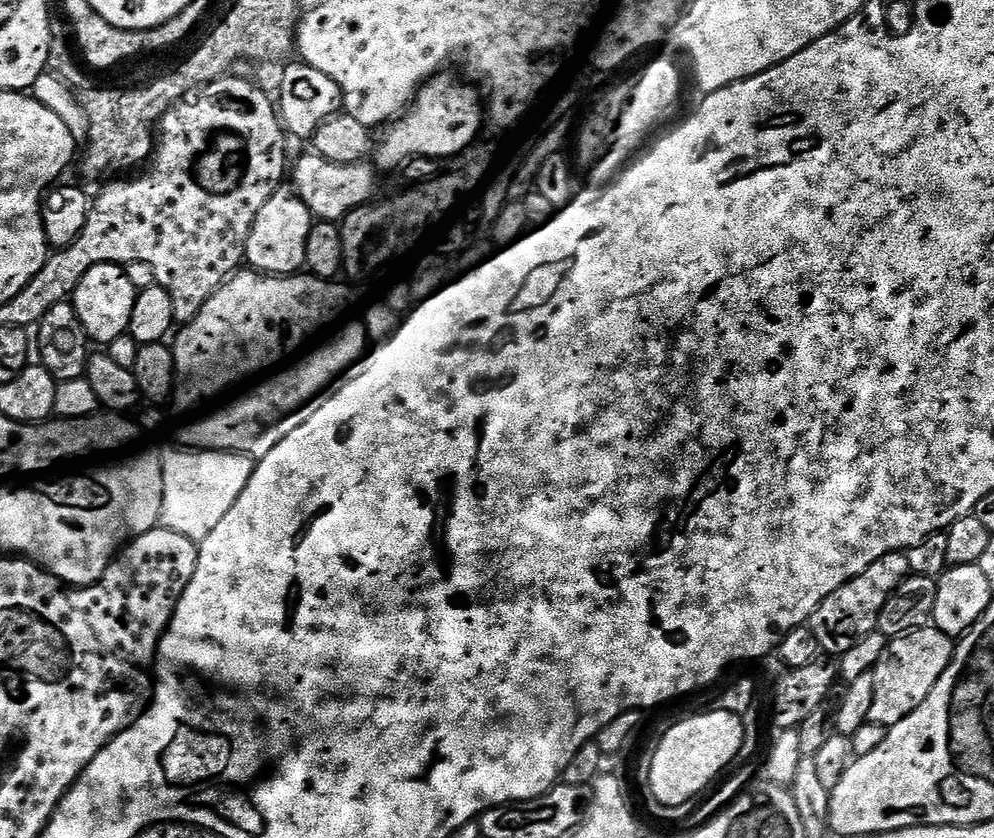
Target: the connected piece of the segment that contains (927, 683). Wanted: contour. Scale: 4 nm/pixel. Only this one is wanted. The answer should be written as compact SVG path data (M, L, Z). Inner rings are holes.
M935 626L919 628L917 632L907 632L888 641L888 649L877 662L874 678L874 703L870 705L869 724L883 728L893 728L902 718L909 716L934 690L934 682L942 678L946 666L952 660L954 651L953 637L938 631Z

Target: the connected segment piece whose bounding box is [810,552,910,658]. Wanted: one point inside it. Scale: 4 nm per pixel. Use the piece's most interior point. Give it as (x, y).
(853, 610)

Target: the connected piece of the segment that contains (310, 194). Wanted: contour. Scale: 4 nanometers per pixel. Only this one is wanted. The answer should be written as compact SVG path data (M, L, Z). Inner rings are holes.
M309 154L300 156L292 168L291 187L296 196L306 202L313 217L320 222L339 222L345 213L357 205L371 201L376 188L376 172L368 162L335 164L326 158Z

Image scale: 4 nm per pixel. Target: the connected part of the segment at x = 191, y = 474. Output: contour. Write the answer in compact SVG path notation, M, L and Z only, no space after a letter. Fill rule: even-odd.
M179 450L164 452L164 497L160 524L194 541L205 540L230 514L230 506L238 502L238 494L246 490L252 477L254 460L239 452L209 452L207 450Z

